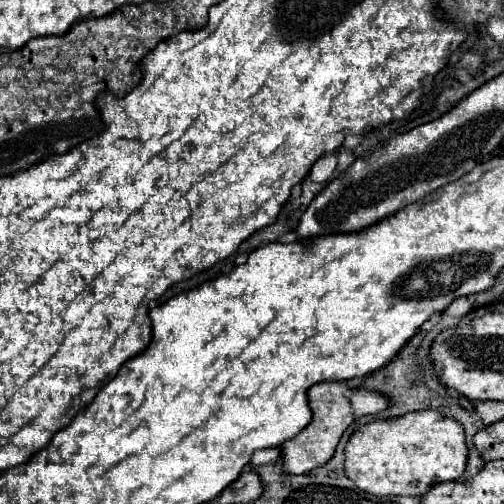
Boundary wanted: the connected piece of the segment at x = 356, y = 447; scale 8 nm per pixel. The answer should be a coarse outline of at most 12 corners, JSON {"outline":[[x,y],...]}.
{"outline":[[426,409],[358,427],[344,471],[370,495],[464,475],[458,421]]}

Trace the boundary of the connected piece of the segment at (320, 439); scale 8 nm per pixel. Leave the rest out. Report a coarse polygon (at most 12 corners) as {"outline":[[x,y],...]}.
{"outline":[[344,381],[310,387],[310,425],[280,447],[284,471],[322,467],[354,419],[388,407]]}

